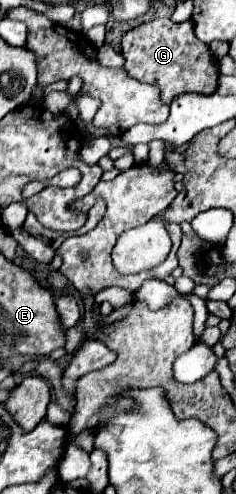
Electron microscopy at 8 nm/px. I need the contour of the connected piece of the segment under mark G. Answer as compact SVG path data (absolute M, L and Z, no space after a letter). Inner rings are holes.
M158 18L144 22L130 30L122 38L122 56L126 60L124 70L138 82L156 84L160 88L162 102L170 104L174 96L184 92L212 94L218 88L218 66L210 52L210 46L200 42L194 34L192 22L172 22L168 18Z

